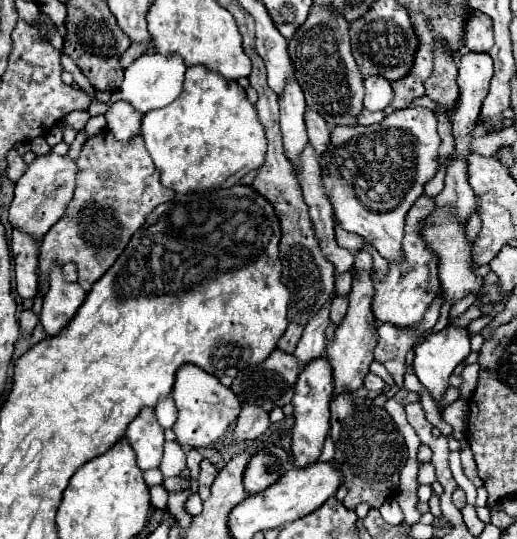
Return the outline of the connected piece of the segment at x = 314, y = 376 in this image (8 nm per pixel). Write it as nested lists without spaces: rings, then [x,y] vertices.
[[[318,357],[312,363],[308,363],[306,367],[302,367],[302,371],[298,375],[298,383],[296,383],[296,393],[292,399],[294,427],[290,431],[290,435],[292,435],[290,455],[294,457],[294,467],[302,469],[302,467],[308,467],[318,461],[322,447],[324,447],[324,439],[330,429],[330,409],[328,407],[330,407],[332,391],[334,391],[332,367],[326,357]]]

